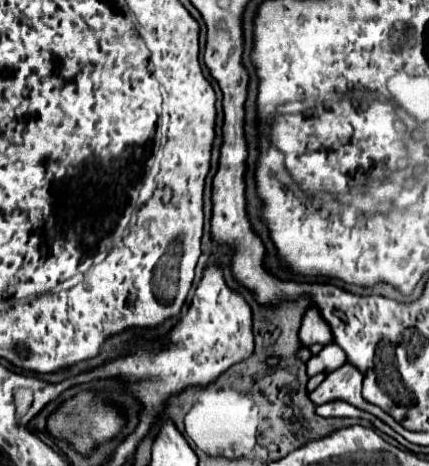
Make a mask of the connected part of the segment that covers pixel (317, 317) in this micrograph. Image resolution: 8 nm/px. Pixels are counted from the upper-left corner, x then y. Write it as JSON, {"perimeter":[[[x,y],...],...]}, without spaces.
{"perimeter":[[[308,307],[304,317],[302,317],[302,325],[300,325],[300,331],[298,331],[298,339],[310,347],[314,343],[320,343],[320,345],[330,345],[334,341],[332,337],[332,331],[330,331],[330,325],[322,319],[322,313],[316,309],[316,307]]]}

